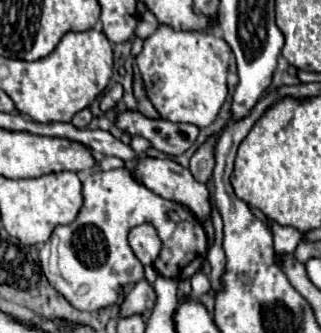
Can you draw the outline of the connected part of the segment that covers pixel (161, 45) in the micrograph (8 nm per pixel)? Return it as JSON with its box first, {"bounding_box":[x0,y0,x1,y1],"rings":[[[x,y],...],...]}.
{"bounding_box":[137,24,231,128],"rings":[[[159,24],[155,34],[143,40],[143,50],[137,54],[137,68],[145,80],[147,96],[161,118],[171,122],[189,122],[199,128],[209,126],[219,114],[225,98],[227,98],[227,64],[229,64],[231,48],[223,38],[217,38],[209,32],[175,32],[173,28]]]}

